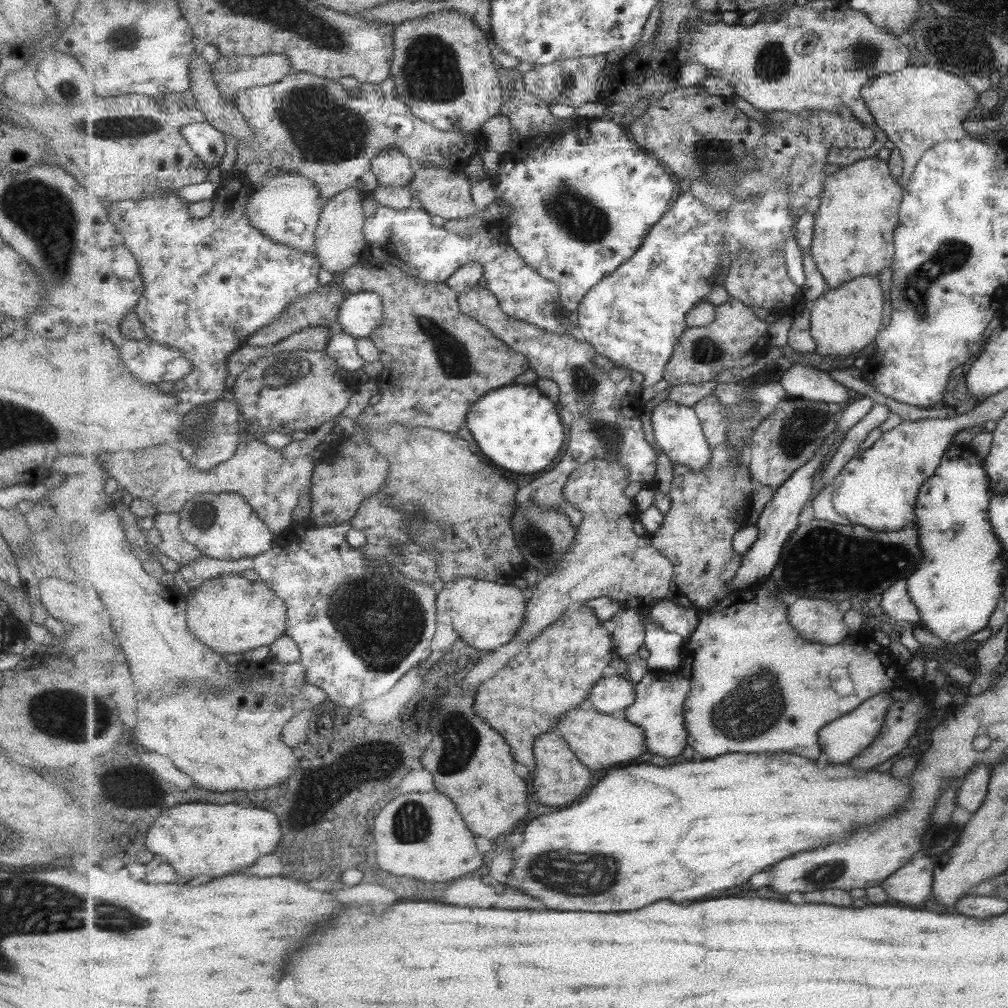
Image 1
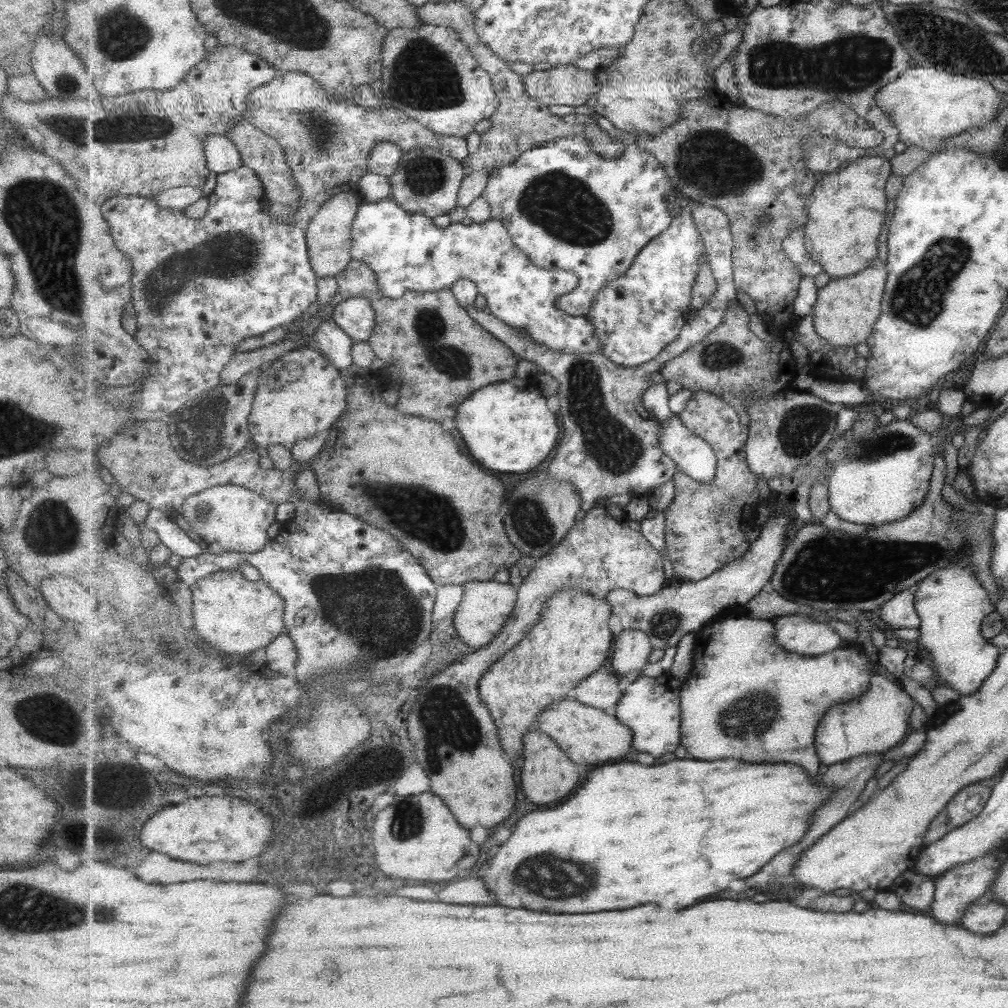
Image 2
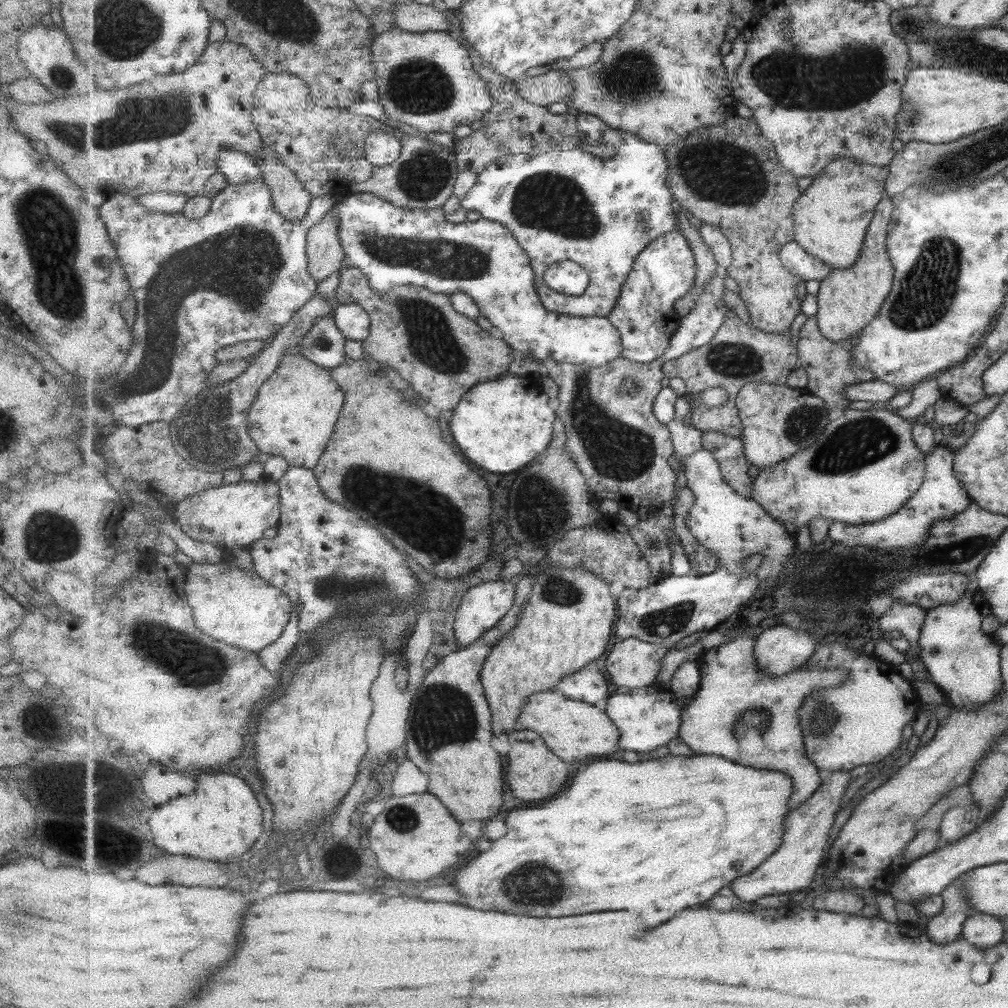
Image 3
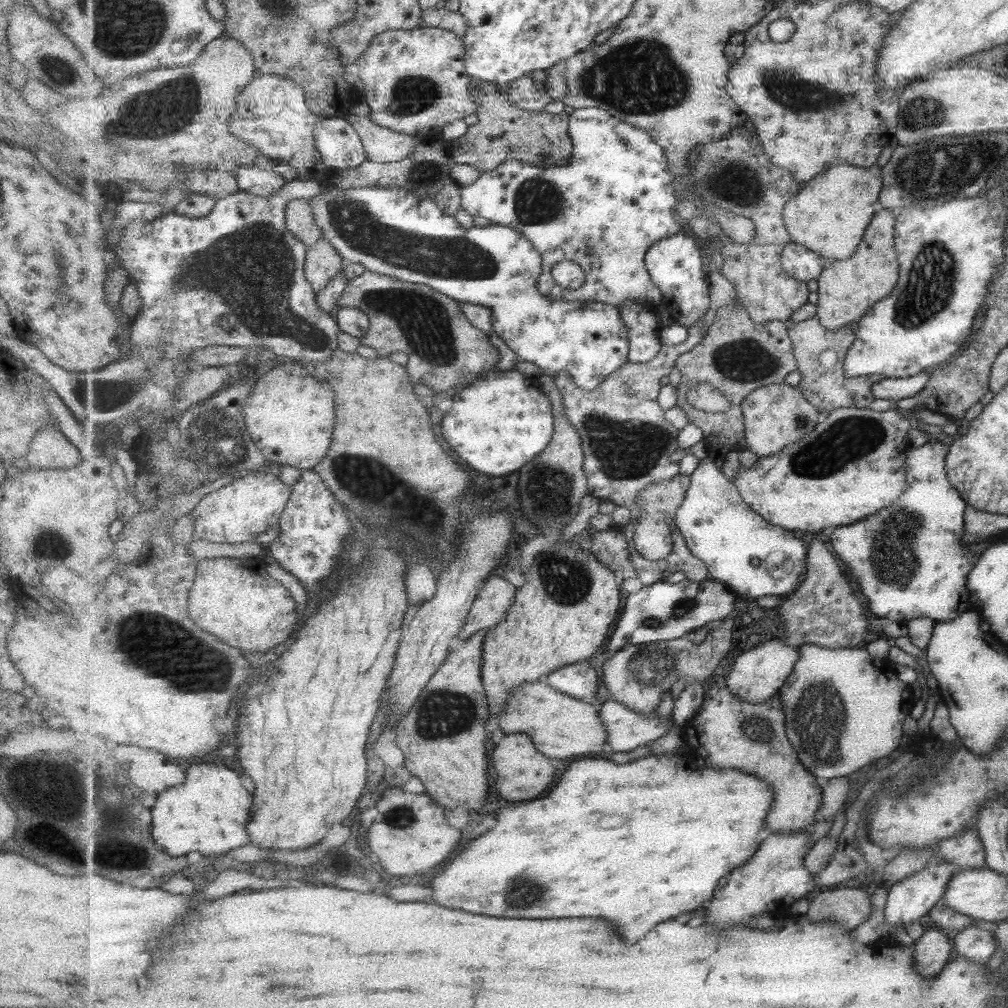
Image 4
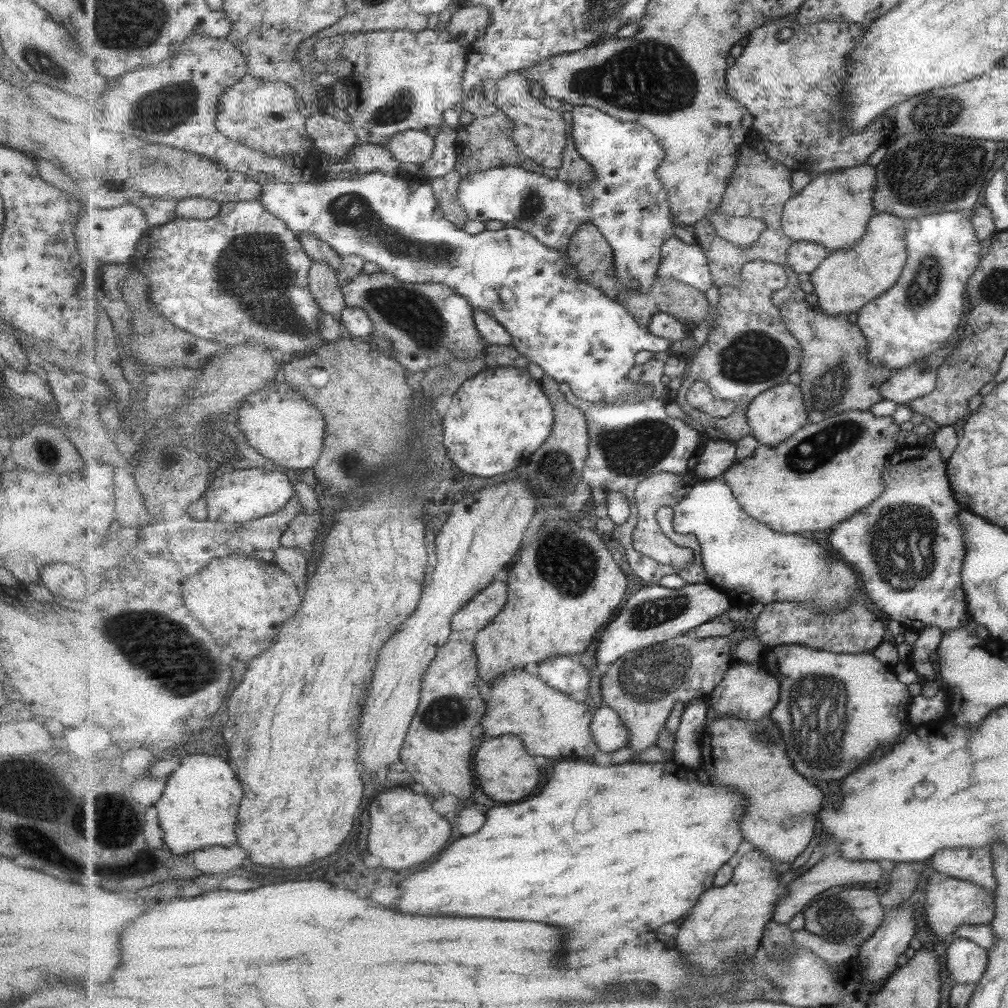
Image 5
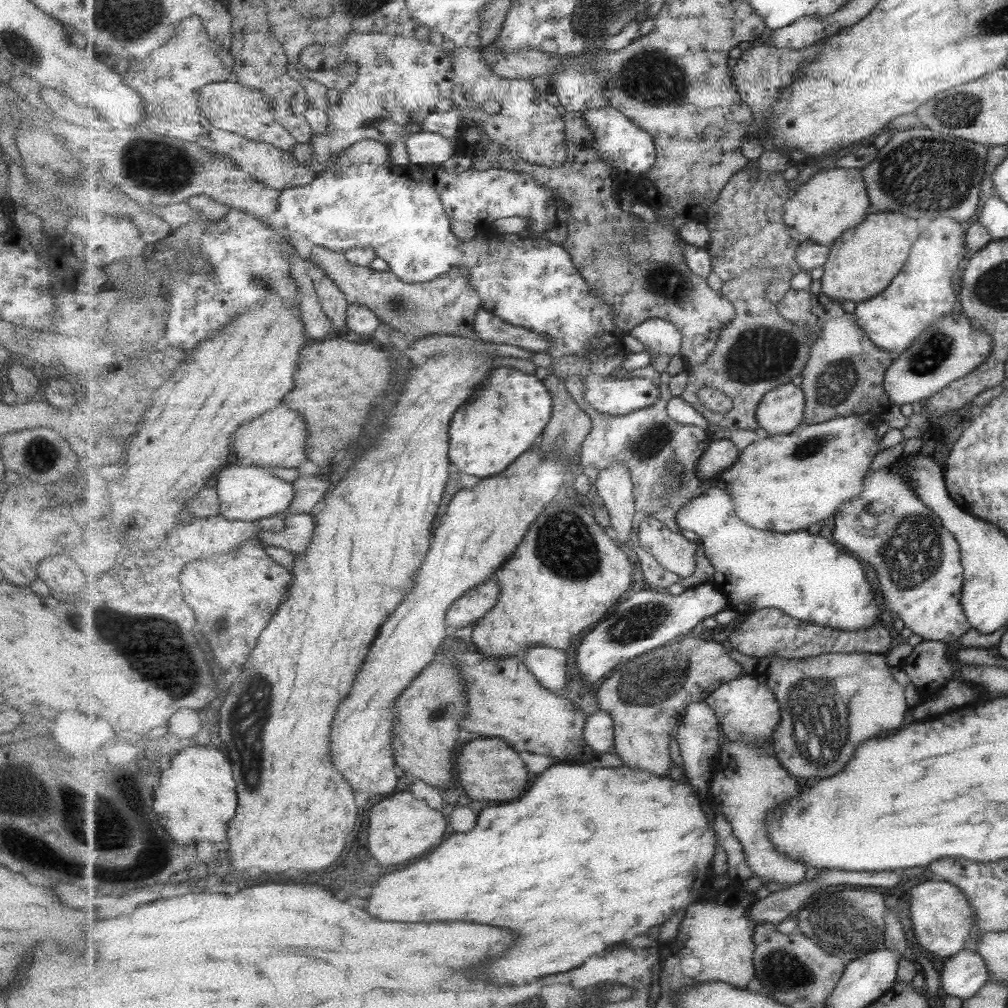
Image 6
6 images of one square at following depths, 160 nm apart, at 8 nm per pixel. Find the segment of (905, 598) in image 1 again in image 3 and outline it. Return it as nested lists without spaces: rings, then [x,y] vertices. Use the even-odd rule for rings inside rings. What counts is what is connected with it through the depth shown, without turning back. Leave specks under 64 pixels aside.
[[[893,602],[889,610],[885,612],[881,629],[885,633],[897,631],[901,633],[901,639],[905,641],[916,641],[920,639],[920,630],[923,627],[925,610],[917,608],[915,604],[899,604]]]

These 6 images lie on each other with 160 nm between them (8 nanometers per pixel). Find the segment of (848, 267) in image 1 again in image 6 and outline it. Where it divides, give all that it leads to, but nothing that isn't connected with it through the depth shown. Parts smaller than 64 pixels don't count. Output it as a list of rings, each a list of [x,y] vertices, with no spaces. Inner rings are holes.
[[[833,167],[820,169],[784,206],[784,221],[789,234],[800,240],[832,246],[845,232],[863,224],[872,211],[872,201],[865,183],[863,168]]]

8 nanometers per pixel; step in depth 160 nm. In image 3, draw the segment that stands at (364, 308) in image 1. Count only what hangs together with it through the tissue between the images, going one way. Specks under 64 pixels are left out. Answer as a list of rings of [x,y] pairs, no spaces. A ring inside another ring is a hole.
[[[336,304],[332,316],[348,340],[363,342],[372,334],[372,318],[360,304]]]

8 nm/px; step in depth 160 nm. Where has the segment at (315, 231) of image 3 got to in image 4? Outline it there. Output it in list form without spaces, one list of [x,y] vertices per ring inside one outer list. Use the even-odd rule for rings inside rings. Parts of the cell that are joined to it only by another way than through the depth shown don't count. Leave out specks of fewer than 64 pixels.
[[[324,236],[315,244],[308,245],[306,276],[317,290],[317,294],[334,276],[341,273],[344,266],[345,261],[339,251]]]

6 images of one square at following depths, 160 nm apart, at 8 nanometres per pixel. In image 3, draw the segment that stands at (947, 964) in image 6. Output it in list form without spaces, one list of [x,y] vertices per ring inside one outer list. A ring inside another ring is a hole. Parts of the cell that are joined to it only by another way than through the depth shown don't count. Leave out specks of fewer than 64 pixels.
[[[976,912],[964,920],[962,939],[977,944],[977,948],[986,949],[1001,942],[1003,920],[996,916]]]

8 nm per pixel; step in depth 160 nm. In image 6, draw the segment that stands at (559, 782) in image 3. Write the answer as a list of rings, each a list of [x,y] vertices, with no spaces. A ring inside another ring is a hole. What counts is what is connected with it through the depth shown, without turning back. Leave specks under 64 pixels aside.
[[[473,740],[467,744],[459,756],[459,782],[473,798],[485,800],[517,800],[527,792],[529,784],[529,768],[505,740]]]

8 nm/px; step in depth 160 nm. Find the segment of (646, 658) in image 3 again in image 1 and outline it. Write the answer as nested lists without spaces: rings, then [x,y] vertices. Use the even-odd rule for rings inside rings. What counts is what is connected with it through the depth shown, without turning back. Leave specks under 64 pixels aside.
[[[624,608],[613,616],[612,621],[616,624],[613,638],[617,640],[617,654],[624,661],[635,658],[646,642],[647,626],[643,615],[640,610]]]

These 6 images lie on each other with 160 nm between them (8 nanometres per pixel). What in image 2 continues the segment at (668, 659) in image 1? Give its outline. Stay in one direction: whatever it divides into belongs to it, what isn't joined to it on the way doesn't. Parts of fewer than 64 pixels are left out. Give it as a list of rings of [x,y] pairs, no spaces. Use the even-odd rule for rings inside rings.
[[[787,511],[772,513],[766,520],[760,522],[759,537],[751,544],[741,560],[730,562],[715,574],[699,582],[669,579],[664,590],[646,597],[639,596],[633,591],[615,589],[606,596],[607,603],[611,605],[614,615],[620,619],[624,630],[647,632],[655,649],[678,646],[685,634],[705,630],[710,622],[721,620],[719,619],[721,613],[725,614],[728,610],[729,614],[732,608],[745,607],[761,591],[771,588],[769,582],[786,549],[785,534],[787,526],[791,524],[791,518]]]

